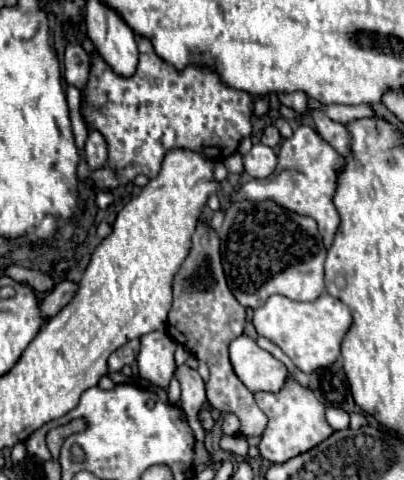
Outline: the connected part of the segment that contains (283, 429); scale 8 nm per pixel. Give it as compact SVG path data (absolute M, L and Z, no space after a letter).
M286 378L286 384L282 386L280 392L256 392L254 400L258 408L268 416L268 426L262 434L262 440L258 444L258 450L262 458L274 462L274 464L284 464L286 460L308 452L310 448L318 446L322 440L326 440L334 430L326 422L326 406L314 396L310 388L300 386L294 378Z

